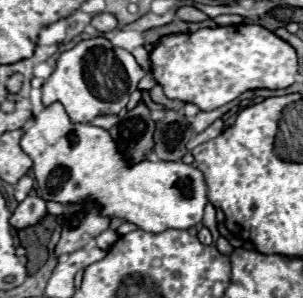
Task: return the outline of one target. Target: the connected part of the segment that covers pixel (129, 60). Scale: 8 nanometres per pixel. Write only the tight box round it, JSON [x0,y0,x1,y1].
[42,36,146,124]

